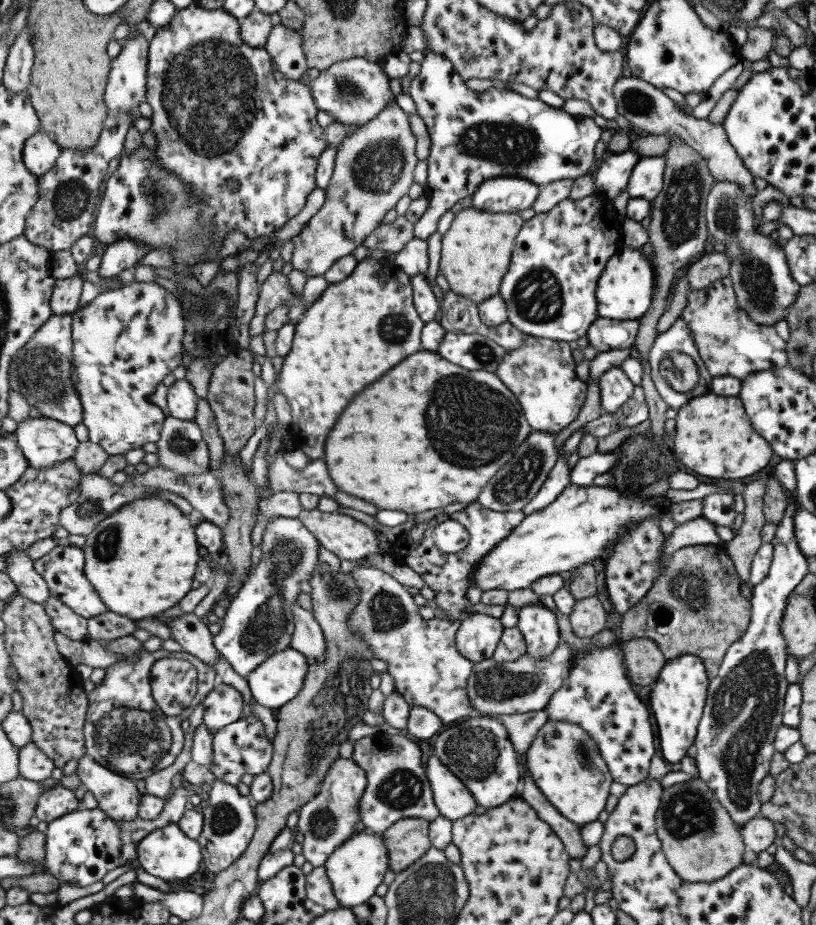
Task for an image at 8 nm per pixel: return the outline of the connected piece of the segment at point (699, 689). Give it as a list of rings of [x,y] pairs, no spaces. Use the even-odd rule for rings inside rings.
[[[682,654],[680,657],[668,659],[657,676],[657,682],[650,686],[649,708],[653,711],[661,745],[661,758],[665,762],[676,763],[690,754],[706,699],[707,685],[708,678],[702,660],[694,654]]]

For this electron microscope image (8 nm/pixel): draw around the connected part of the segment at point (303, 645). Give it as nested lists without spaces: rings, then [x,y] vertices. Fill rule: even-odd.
[[[299,604],[293,605],[293,614],[295,614],[296,627],[292,636],[291,647],[301,651],[308,660],[318,660],[325,662],[327,660],[327,641],[326,634],[316,619],[313,612],[303,610]]]

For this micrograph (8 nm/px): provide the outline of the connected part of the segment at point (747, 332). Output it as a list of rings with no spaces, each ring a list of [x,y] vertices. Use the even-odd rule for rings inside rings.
[[[729,277],[714,280],[701,290],[689,290],[679,317],[689,328],[698,356],[712,378],[731,376],[742,379],[753,372],[786,366],[785,342],[777,336],[775,326],[757,325],[749,320],[744,310],[737,308]]]

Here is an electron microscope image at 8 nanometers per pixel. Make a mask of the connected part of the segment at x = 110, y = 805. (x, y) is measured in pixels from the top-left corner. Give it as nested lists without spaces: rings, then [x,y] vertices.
[[[88,754],[78,760],[77,773],[84,786],[99,801],[99,808],[117,822],[140,817],[143,794],[134,779],[117,774]]]

